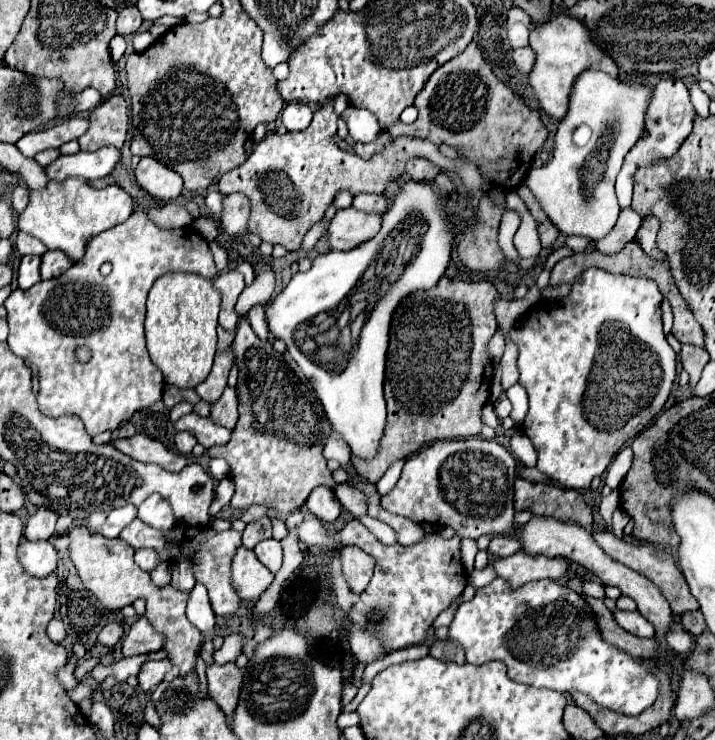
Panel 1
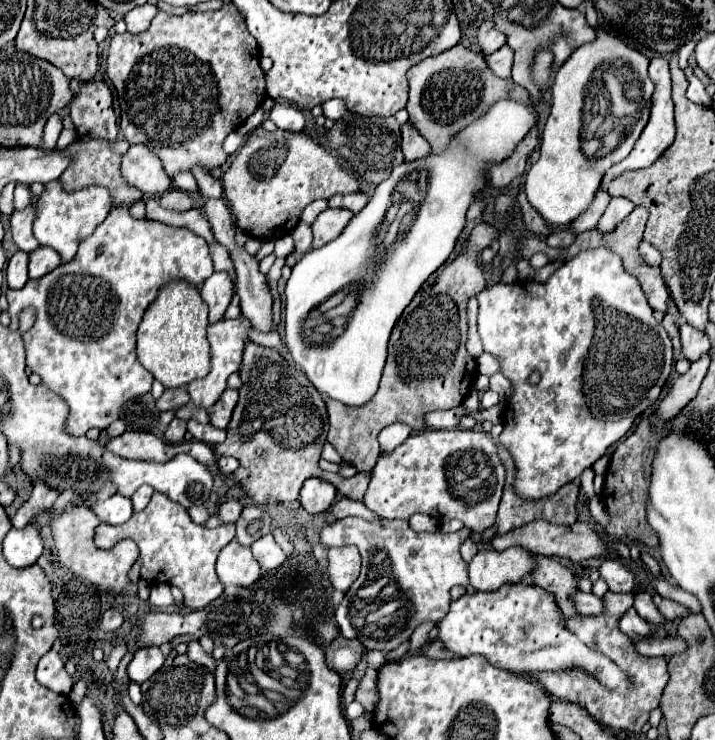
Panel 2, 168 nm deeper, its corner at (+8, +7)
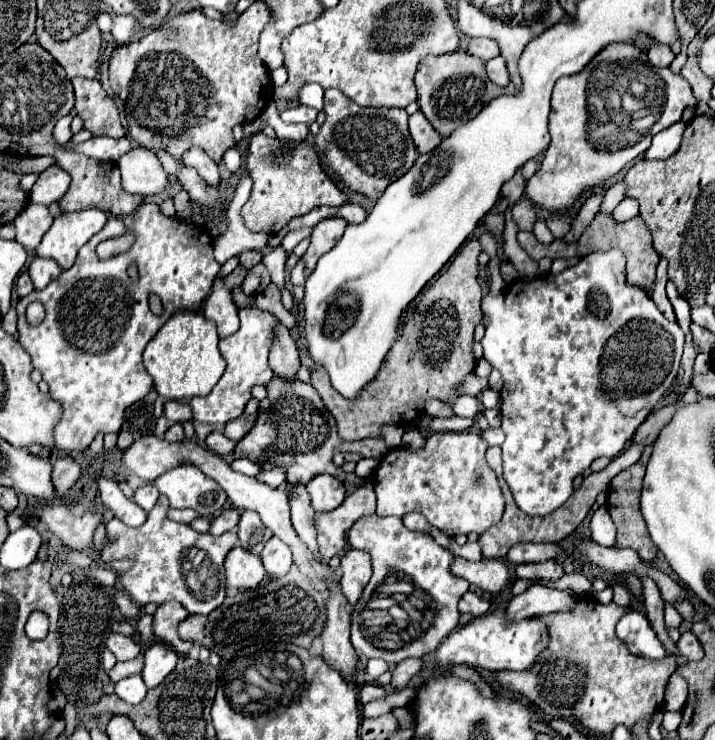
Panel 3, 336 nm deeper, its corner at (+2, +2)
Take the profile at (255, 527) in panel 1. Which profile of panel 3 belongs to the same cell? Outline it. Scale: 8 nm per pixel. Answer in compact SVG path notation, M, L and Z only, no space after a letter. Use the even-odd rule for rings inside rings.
M252 510L242 512L240 522L238 522L238 538L244 550L252 554L260 554L264 544L272 538L272 532L262 524L260 516Z

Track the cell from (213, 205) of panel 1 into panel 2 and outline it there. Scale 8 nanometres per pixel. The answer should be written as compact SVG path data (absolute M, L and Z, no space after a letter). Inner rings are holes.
M180 171L180 173L172 175L172 185L180 191L196 193L196 181L194 181L194 175L190 171Z

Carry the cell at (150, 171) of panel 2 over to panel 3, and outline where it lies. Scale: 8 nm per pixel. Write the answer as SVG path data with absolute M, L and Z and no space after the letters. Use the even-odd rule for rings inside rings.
M134 146L116 164L122 172L122 188L130 194L152 196L162 192L168 184L168 174L158 156L148 148Z

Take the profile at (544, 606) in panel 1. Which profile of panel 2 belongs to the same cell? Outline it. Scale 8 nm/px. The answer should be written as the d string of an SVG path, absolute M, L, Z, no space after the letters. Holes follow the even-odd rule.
M512 583L490 593L466 593L458 601L452 601L448 615L438 625L438 639L446 649L460 657L482 655L488 663L512 673L564 671L580 667L610 689L626 687L626 675L616 665L612 665L606 655L588 649L560 623L560 619L562 613L558 611L550 593L538 589L536 585Z

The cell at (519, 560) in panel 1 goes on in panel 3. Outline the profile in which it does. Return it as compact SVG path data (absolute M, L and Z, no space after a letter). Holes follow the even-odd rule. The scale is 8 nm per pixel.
M456 558L452 564L452 572L470 584L482 588L488 594L500 594L504 588L512 584L510 566L504 558L482 558L480 562L468 562L464 558Z

